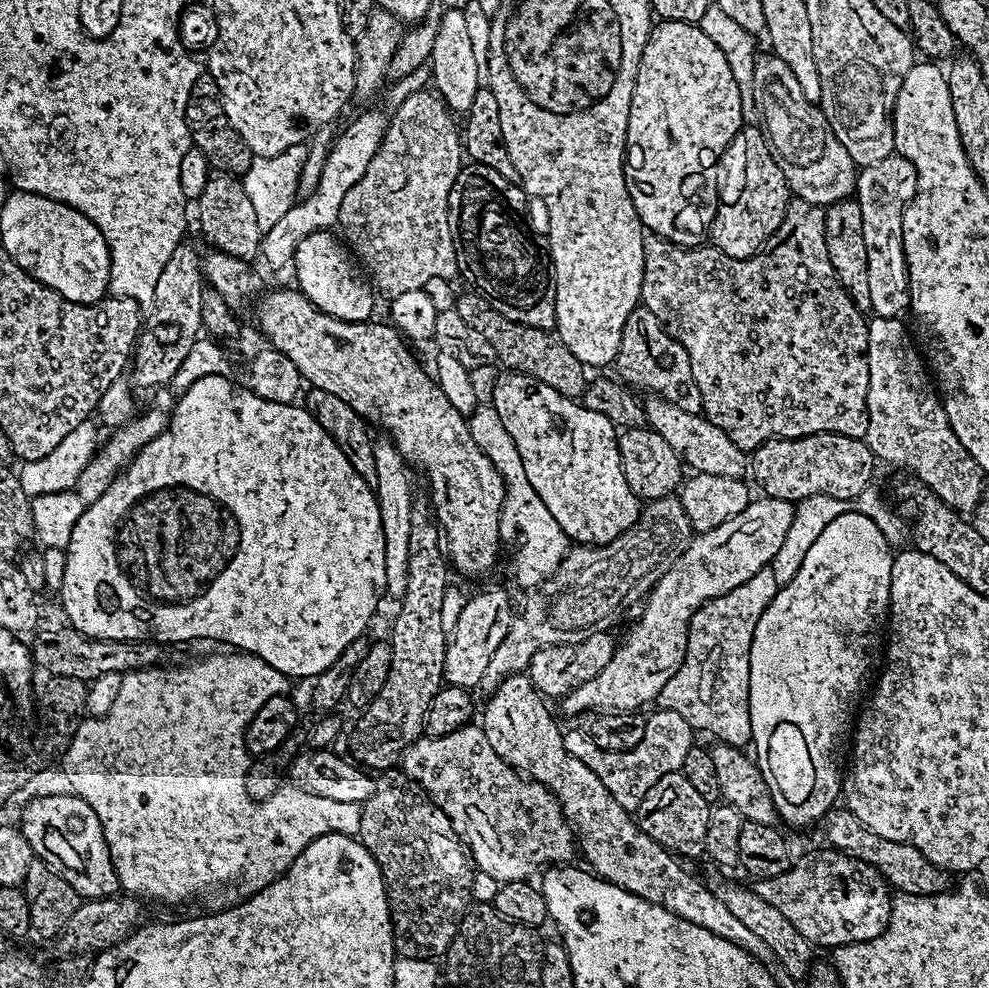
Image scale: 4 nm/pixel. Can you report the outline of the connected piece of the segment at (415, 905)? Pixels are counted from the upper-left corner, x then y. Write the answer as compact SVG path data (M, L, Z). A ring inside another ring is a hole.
M380 774L375 777L376 792L364 801L358 839L376 860L388 891L388 913L392 915L392 944L397 957L439 961L447 953L460 929L460 919L473 903L474 861L457 836L450 818L446 818L421 784L403 774Z

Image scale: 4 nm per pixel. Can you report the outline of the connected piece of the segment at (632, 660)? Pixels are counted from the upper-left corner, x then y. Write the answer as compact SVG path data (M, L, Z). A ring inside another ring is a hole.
M771 498L753 499L730 522L714 526L714 530L693 535L688 549L666 568L660 579L651 585L648 601L640 621L628 632L628 637L602 666L602 670L590 682L563 697L564 712L579 717L585 712L635 712L643 704L659 701L662 686L674 678L686 658L688 627L692 616L703 604L718 598L754 578L758 570L769 567L782 550L782 542L794 515L790 500Z

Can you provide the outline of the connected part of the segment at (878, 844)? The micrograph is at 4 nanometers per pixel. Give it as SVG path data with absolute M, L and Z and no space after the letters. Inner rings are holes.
M847 807L833 808L824 817L822 827L824 827L824 836L828 839L825 841L831 847L877 868L897 893L905 896L937 896L949 891L950 874L948 871L934 866L934 862L930 862L926 854L922 854L922 850L906 842L894 842L890 838L882 838L882 834L874 834L874 830L867 828L854 813L848 811Z

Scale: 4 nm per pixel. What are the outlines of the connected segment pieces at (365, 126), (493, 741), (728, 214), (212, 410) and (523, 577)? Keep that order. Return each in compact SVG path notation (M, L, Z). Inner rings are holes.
M368 110L358 115L336 140L333 139L323 162L318 186L312 193L307 193L299 199L282 219L261 237L261 259L264 258L272 269L280 270L293 261L298 242L302 238L314 232L333 229L339 223L342 201L350 187L365 174L366 167L384 140L384 130L388 128L389 123L390 116L387 111L384 113L380 110Z
M525 673L507 676L487 700L480 727L491 749L516 771L546 785L555 793L582 845L582 856L584 852L588 859L587 867L595 875L630 894L638 894L638 898L646 902L654 902L680 918L686 918L688 922L694 922L694 926L710 930L710 934L718 934L718 938L734 942L765 966L776 964L776 955L770 946L766 946L758 934L753 934L729 908L722 906L722 901L714 898L701 877L699 880L691 876L673 853L645 834L636 825L633 813L618 806L614 794L610 794L602 780L566 750L563 729L550 714L545 697Z
M748 126L743 129L742 141L744 140L744 189L740 197L733 204L725 203L717 207L716 217L710 229L710 240L720 252L725 252L730 258L744 260L747 256L755 256L761 248L771 241L772 235L782 226L782 218L786 214L786 206L790 199L788 183L778 166L775 155L766 139L765 133L759 127Z
M228 376L198 378L198 382L194 382L194 386L190 386L185 392L179 393L177 400L180 401L177 402L176 409L171 409L168 429L162 434L158 434L158 438L154 438L135 458L129 461L127 467L112 481L112 485L106 490L106 494L102 494L94 503L85 507L84 513L78 518L77 524L73 528L64 554L66 574L58 585L60 604L64 607L65 614L68 615L67 623L95 640L151 640L161 646L180 644L183 640L221 640L222 643L228 644L224 646L229 649L239 650L247 655L262 658L270 666L274 666L274 670L278 670L289 678L295 678L295 676L315 678L319 676L320 672L326 670L331 663L338 659L350 642L354 642L356 638L369 631L367 629L368 623L371 622L372 615L375 614L376 607L380 604L380 596L385 595L386 546L382 538L382 522L378 514L378 502L373 485L364 481L356 473L354 466L350 466L350 462L346 462L346 454L342 454L342 450L329 438L326 430L322 430L322 426L318 426L316 419L303 406L297 406L295 403L279 404L278 402L258 398L258 394L251 392L243 383L235 384L232 378Z
M491 406L477 407L476 413L467 417L467 422L474 442L478 442L478 446L484 451L486 458L490 458L490 462L494 462L494 466L504 476L506 491L504 504L500 507L500 534L504 538L516 536L516 580L524 587L524 590L535 589L541 583L542 578L550 577L558 570L560 561L563 560L570 547L568 535L561 530L558 522L554 522L554 514L550 514L550 510L546 510L546 502L542 502L542 498L538 498L534 486L530 486L530 482L526 478L526 470L522 470L522 458L514 446L514 438L510 438L506 426L502 426L502 418L498 418L498 410Z

